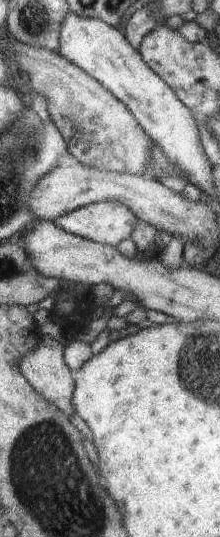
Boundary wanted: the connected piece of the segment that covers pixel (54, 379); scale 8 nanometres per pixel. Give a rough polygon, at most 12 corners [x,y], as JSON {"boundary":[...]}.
{"boundary":[[47,335],[17,360],[35,392],[55,404],[85,438],[71,404],[65,347]]}

